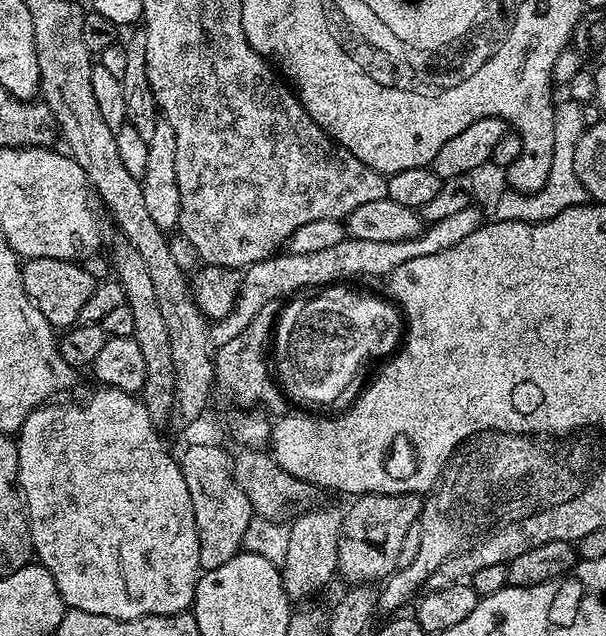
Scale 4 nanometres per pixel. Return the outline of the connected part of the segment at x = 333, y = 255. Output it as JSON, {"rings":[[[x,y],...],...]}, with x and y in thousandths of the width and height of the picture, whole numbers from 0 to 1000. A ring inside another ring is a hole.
{"rings":[[[781,322],[746,336],[744,341],[733,343],[729,347],[708,351],[698,358],[695,368],[670,379],[591,379],[589,376],[571,373],[564,379],[558,379],[558,385],[545,385],[545,392],[530,392],[525,398],[485,398],[483,395],[475,395],[474,398],[449,401],[444,407],[434,407],[429,414],[417,414],[414,420],[401,428],[396,464],[389,469],[386,486],[373,498],[358,502],[348,509],[348,538],[361,542],[373,536],[381,536],[384,530],[393,530],[393,524],[399,524],[399,517],[406,517],[406,511],[413,511],[413,505],[419,505],[419,498],[426,498],[426,486],[432,486],[432,480],[455,476],[469,469],[469,472],[474,472],[477,467],[498,459],[495,456],[500,451],[533,454],[543,448],[561,448],[569,442],[578,442],[571,439],[587,439],[592,432],[639,436],[645,432],[650,423],[657,423],[657,417],[670,417],[670,410],[683,410],[683,404],[703,404],[710,398],[729,398],[729,392],[743,392],[743,385],[756,385],[756,379],[764,379],[767,373],[776,373],[776,366],[782,366],[795,354],[789,325]]]}

